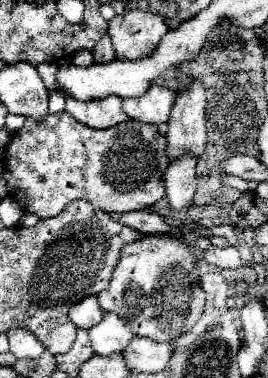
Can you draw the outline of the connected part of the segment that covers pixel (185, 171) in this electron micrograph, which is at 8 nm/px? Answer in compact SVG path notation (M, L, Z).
M179 159L179 163L171 163L163 175L163 183L169 209L187 209L193 203L193 195L197 191L195 159Z

